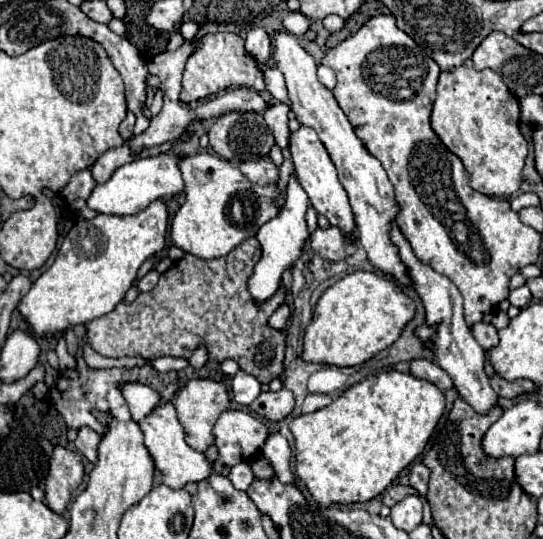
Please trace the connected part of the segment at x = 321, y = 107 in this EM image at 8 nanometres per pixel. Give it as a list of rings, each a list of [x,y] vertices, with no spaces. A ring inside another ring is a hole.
[[[280,31],[274,35],[272,39],[272,45],[274,45],[274,61],[276,61],[276,67],[284,73],[286,77],[286,87],[288,87],[288,97],[290,97],[290,103],[292,103],[292,111],[296,115],[296,119],[302,123],[302,125],[308,125],[312,127],[320,141],[324,143],[332,163],[336,165],[338,169],[338,177],[340,177],[340,183],[342,187],[346,189],[348,193],[348,199],[350,199],[350,207],[352,207],[352,213],[354,213],[354,221],[356,221],[356,231],[358,231],[358,241],[360,245],[366,249],[368,253],[368,261],[380,269],[382,273],[386,275],[392,275],[400,285],[406,285],[406,287],[414,287],[412,279],[408,277],[408,269],[406,265],[402,263],[400,259],[400,253],[398,253],[398,247],[392,243],[390,239],[390,229],[392,229],[392,223],[396,221],[398,213],[400,213],[400,207],[396,203],[396,197],[394,197],[394,187],[392,183],[388,181],[388,175],[382,167],[382,163],[368,153],[366,145],[362,143],[362,139],[356,137],[354,133],[354,127],[350,125],[348,117],[344,115],[344,111],[340,109],[338,101],[334,99],[332,91],[326,89],[320,81],[318,81],[318,75],[316,75],[316,63],[314,59],[302,49],[302,45],[292,37],[288,35],[286,31]]]

